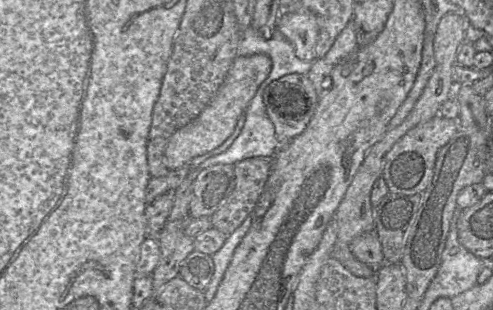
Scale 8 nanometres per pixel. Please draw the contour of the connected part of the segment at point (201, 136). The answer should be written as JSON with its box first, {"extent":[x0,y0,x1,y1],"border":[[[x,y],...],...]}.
{"extent":[164,54,272,170],"border":[[[265,54],[251,56],[236,56],[217,93],[190,123],[178,129],[168,140],[164,151],[165,165],[169,170],[175,170],[195,157],[204,155],[222,144],[233,132],[237,121],[255,95],[258,87],[267,78],[272,67],[272,61]]]}

